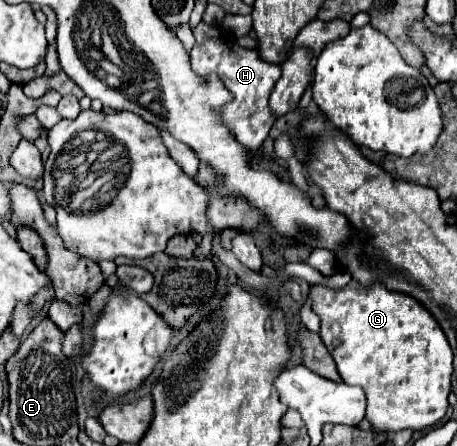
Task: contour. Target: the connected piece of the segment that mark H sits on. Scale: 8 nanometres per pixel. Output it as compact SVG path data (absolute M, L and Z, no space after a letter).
M200 22L196 28L192 28L196 38L194 48L190 50L192 68L202 76L216 72L222 78L224 86L234 94L234 100L228 106L224 106L222 118L234 130L240 144L248 146L250 150L258 150L276 120L276 116L268 106L268 100L270 92L274 90L274 84L280 78L280 66L260 60L256 50L242 48L240 44L236 44L234 38L230 38L222 30L224 28L210 26L206 22Z

